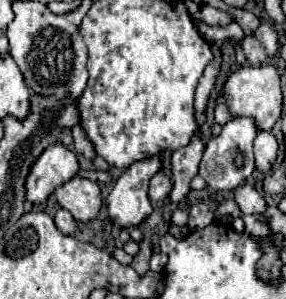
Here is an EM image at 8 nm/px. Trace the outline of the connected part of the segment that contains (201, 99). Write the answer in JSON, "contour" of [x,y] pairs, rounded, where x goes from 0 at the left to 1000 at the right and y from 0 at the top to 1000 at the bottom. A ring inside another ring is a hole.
{"contour":[[[755,167],[755,201],[741,201],[741,214],[727,214],[727,227],[713,234],[692,294],[685,294],[685,334],[678,334],[678,361],[685,361],[685,408],[692,421],[713,408],[713,375],[720,375],[720,348],[727,348],[727,321],[755,281],[769,241],[769,167]]]}

